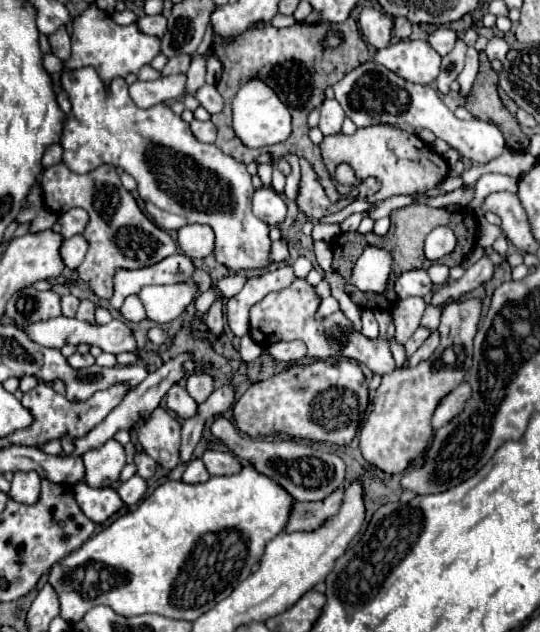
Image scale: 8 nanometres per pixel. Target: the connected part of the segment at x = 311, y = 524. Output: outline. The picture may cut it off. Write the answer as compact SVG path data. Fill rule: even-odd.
M337 489L327 499L317 501L317 503L299 503L297 501L293 505L293 511L291 511L285 531L313 531L313 529L317 529L327 517L331 517L339 511L341 497L343 497L343 489Z

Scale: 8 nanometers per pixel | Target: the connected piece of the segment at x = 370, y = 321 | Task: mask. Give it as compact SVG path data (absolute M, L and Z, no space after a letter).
M363 311L363 335L369 337L369 339L375 339L379 337L379 323L373 315L373 311Z

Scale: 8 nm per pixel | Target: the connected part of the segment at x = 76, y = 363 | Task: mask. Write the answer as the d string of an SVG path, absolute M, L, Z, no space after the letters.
M73 353L71 357L67 357L67 363L73 367L73 369L83 369L87 365L93 365L95 359L87 353L87 355L81 355L81 353Z

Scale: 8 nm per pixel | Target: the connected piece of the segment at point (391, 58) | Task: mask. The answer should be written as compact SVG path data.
M405 39L377 51L373 61L385 65L387 69L411 83L429 85L437 79L441 55L427 41Z

